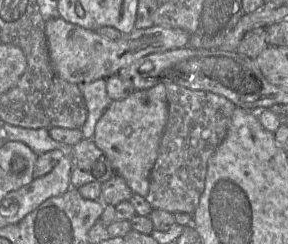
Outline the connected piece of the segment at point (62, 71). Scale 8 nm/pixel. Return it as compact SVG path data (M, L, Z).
M61 17L45 22L45 35L53 70L61 79L76 85L107 79L146 55L185 48L189 42L189 35L184 30L156 25L134 29L129 34L123 34L120 39L112 40L96 31L67 22Z

